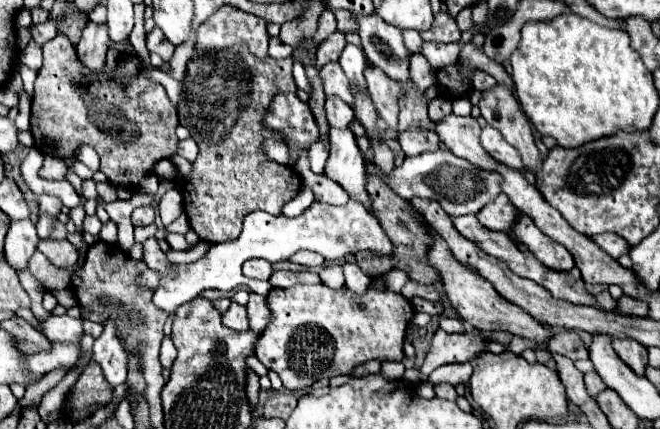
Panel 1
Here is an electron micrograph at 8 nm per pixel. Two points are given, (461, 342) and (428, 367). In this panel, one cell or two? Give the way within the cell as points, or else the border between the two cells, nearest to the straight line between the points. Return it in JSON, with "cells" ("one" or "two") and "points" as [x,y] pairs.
{"cells":"one","points":[[445,353]]}

